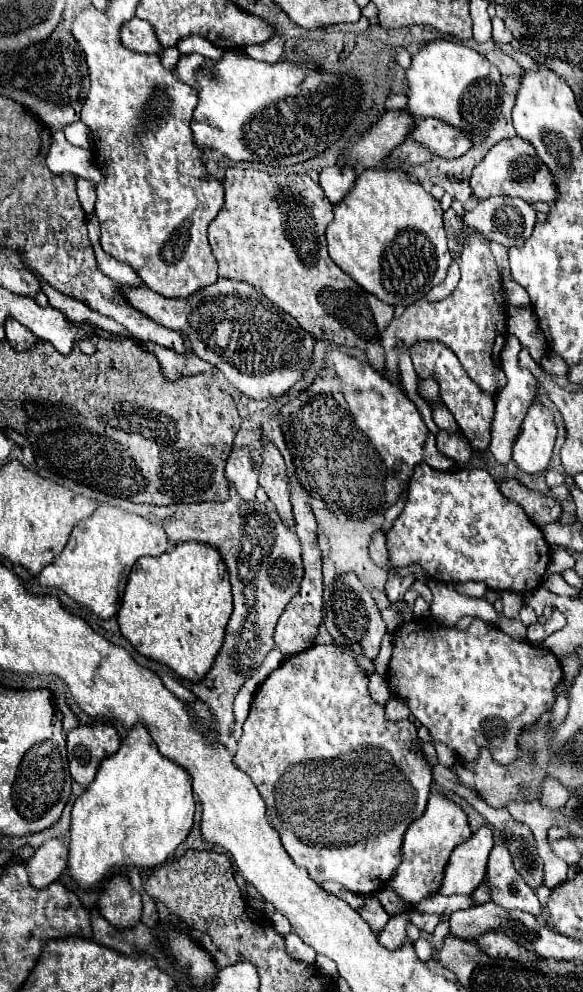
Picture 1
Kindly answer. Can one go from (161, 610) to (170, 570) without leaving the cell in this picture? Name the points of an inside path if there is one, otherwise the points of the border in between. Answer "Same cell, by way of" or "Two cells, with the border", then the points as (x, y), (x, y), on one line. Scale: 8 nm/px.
Same cell, by way of (166, 591)

